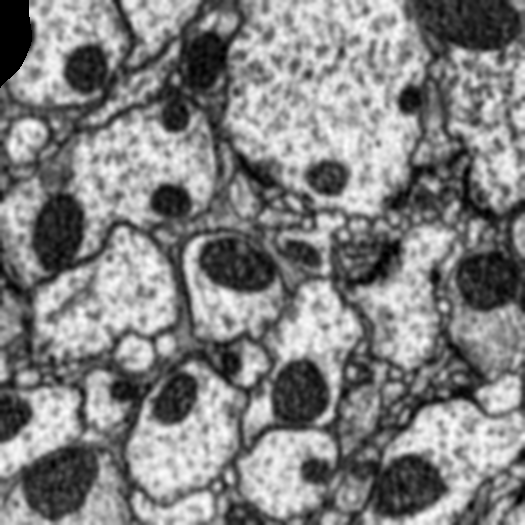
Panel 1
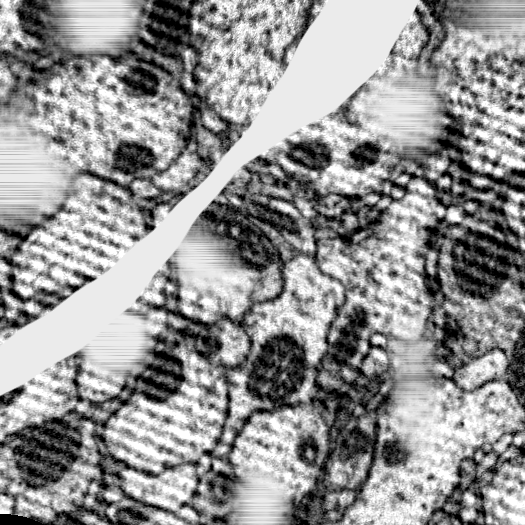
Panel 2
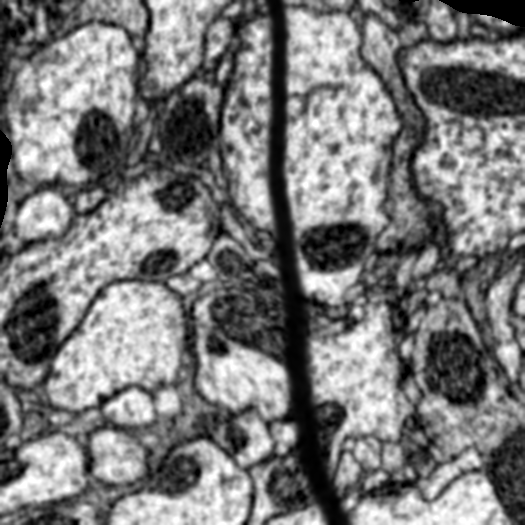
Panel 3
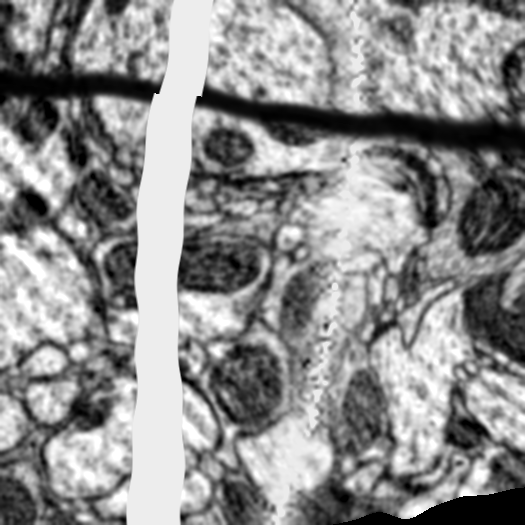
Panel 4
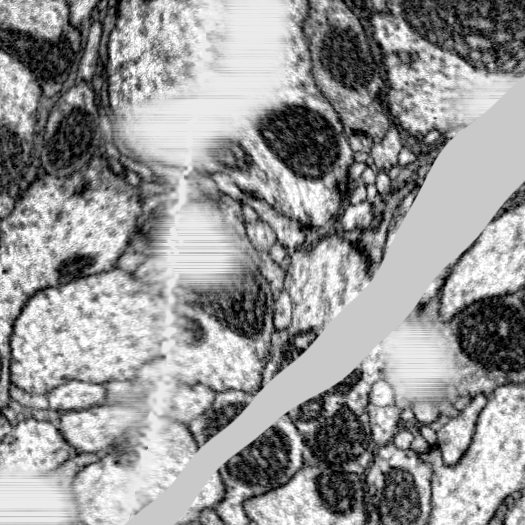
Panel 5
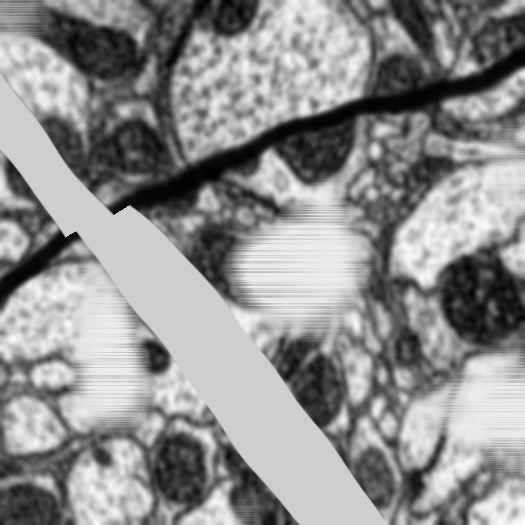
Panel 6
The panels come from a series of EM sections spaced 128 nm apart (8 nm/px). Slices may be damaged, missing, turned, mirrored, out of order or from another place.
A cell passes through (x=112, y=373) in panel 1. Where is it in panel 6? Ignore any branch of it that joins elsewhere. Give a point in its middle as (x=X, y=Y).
(x=78, y=413)

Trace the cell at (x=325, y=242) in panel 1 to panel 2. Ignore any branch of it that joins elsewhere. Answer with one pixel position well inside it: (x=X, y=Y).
(x=299, y=232)

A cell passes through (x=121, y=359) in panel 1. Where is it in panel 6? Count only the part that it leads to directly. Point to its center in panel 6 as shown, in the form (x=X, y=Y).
(x=52, y=375)

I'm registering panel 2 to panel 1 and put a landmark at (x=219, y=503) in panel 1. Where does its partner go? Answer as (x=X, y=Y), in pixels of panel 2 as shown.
(x=205, y=477)

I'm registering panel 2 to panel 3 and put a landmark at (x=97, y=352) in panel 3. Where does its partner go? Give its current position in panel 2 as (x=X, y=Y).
(x=74, y=249)

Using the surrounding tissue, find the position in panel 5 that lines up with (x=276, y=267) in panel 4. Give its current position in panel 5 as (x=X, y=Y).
(x=267, y=322)

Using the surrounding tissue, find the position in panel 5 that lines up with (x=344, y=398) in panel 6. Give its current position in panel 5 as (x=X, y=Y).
(x=371, y=441)

